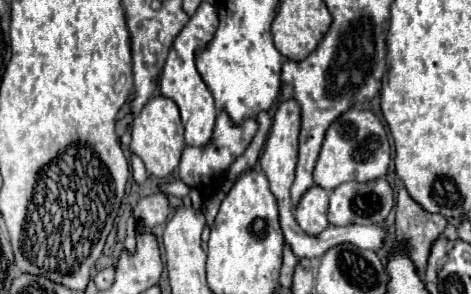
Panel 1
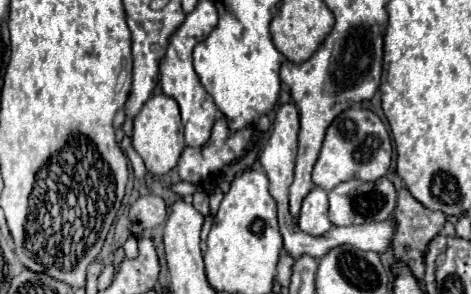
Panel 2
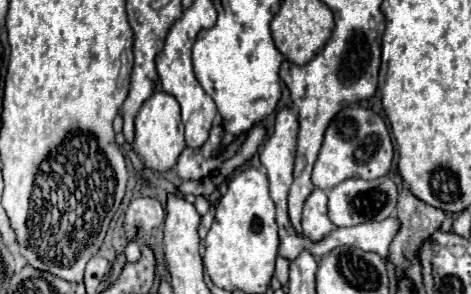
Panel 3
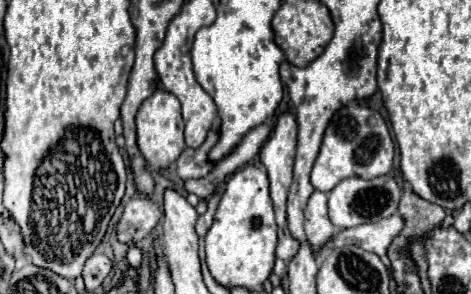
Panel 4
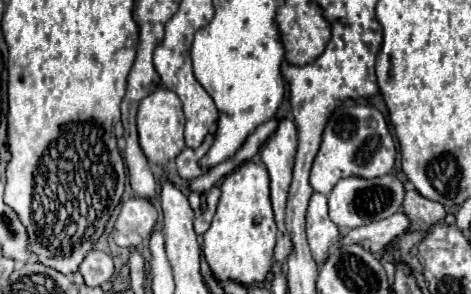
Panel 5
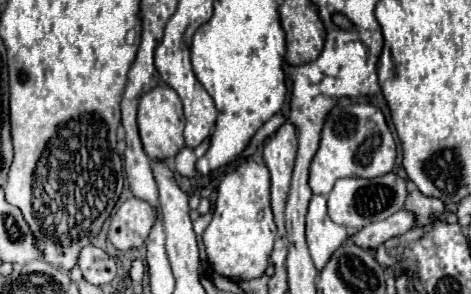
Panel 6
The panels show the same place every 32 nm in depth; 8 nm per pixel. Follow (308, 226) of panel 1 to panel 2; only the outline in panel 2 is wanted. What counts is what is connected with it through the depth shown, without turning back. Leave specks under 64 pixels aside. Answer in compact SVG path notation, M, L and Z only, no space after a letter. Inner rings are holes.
M312 188L298 212L298 226L312 236L322 236L324 232L330 230L330 220L328 220L328 194L322 188Z

